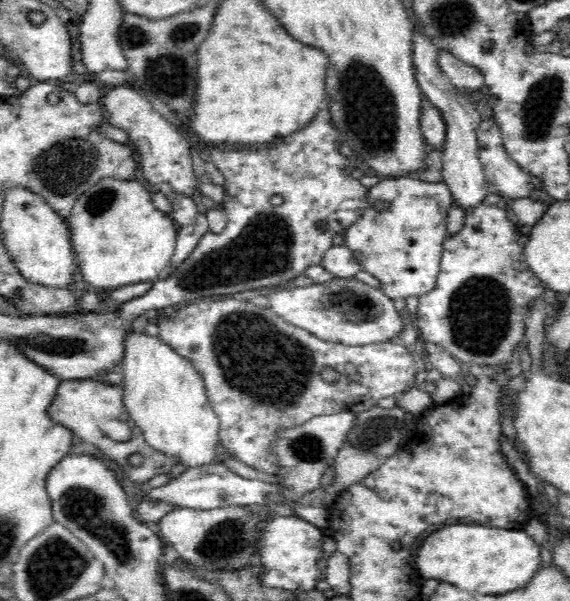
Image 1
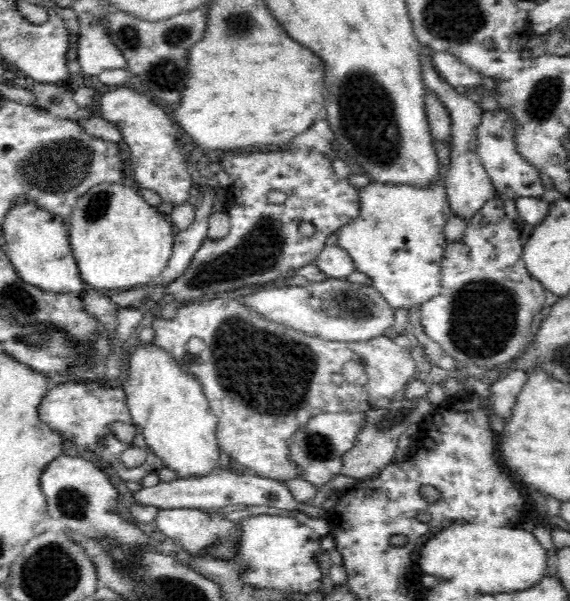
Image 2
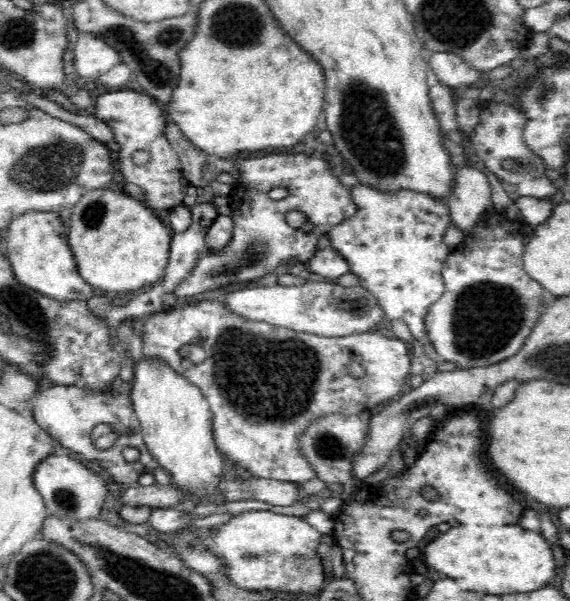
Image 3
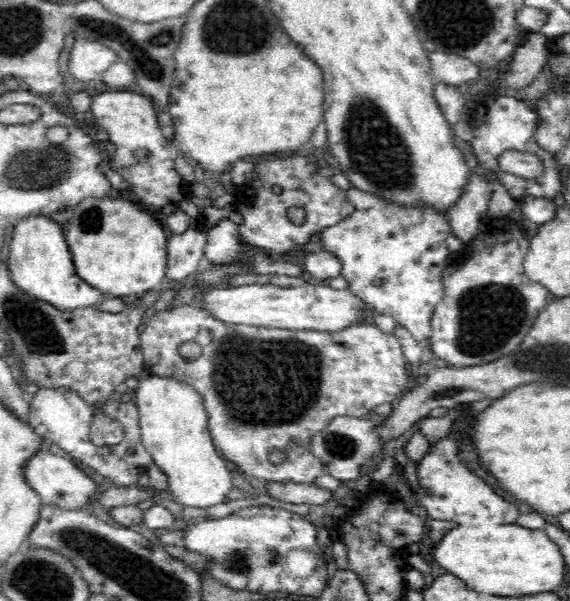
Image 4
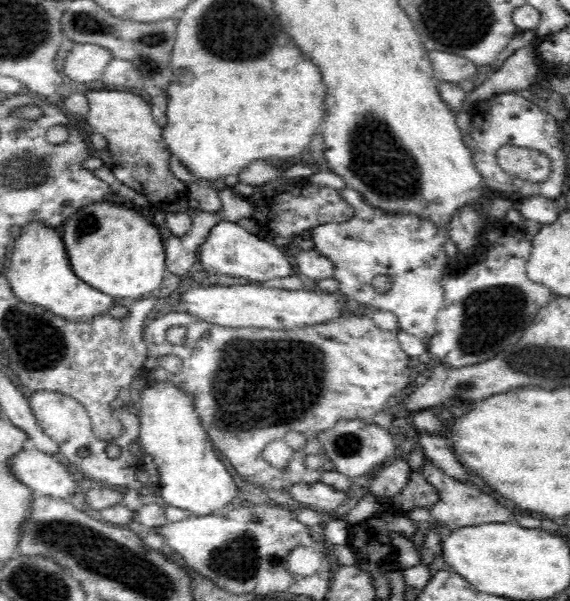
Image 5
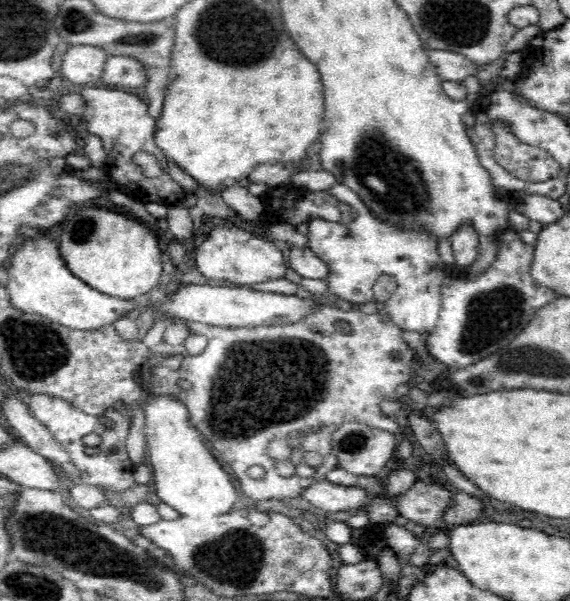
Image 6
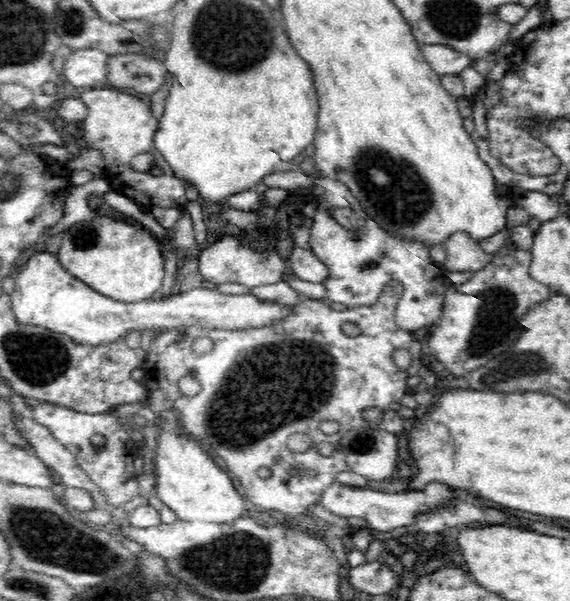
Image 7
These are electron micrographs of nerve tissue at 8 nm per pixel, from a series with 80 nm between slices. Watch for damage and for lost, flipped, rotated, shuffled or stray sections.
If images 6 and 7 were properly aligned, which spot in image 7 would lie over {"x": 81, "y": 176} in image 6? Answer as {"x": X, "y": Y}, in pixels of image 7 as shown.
{"x": 86, "y": 180}

